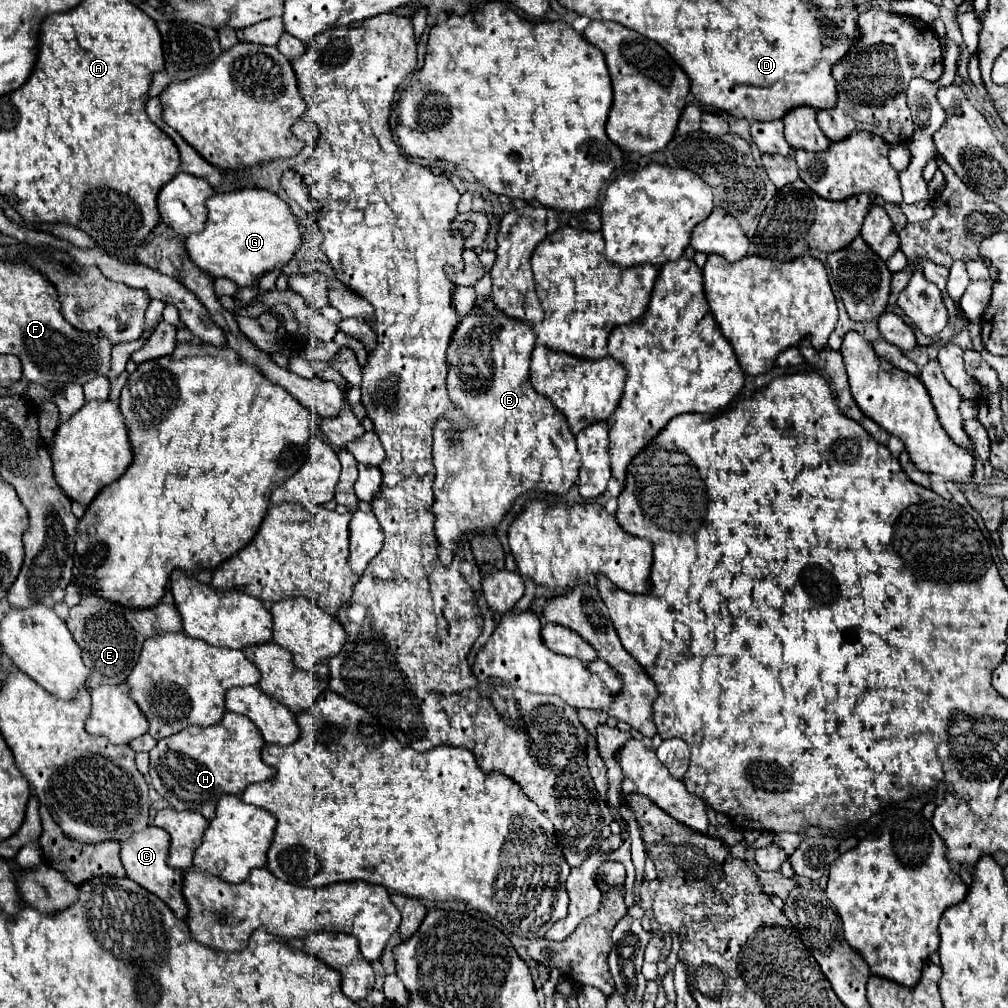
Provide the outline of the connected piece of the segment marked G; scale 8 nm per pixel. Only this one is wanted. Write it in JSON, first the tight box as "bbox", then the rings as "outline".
{"bbox":[185,188,303,288],"outline":[[[245,188],[237,192],[225,192],[225,194],[213,194],[207,198],[207,222],[205,230],[199,234],[191,234],[185,238],[187,254],[191,262],[201,270],[207,272],[213,278],[227,278],[233,280],[239,288],[253,288],[259,284],[259,278],[271,270],[281,270],[295,254],[303,240],[303,230],[289,210],[289,206],[275,196],[273,192],[267,190],[257,190],[257,188]]]}

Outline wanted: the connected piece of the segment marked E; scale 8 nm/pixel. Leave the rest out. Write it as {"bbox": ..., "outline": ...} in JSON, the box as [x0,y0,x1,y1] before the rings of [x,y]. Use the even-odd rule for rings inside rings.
{"bbox":[67,590,181,688],"outline":[[[83,590],[81,602],[71,608],[67,628],[83,652],[83,662],[91,670],[87,680],[89,688],[101,684],[121,684],[137,664],[145,638],[159,632],[179,632],[181,616],[173,604],[159,602],[155,608],[127,608],[109,602],[95,590]]]}

